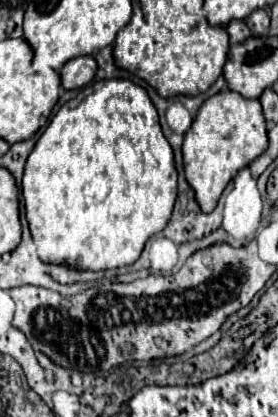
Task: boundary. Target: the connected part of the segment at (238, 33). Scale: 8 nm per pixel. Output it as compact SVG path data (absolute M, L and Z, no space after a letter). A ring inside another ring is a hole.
M235 19L227 25L227 33L231 37L231 43L241 43L251 35L251 29L247 27L247 23L243 19Z

